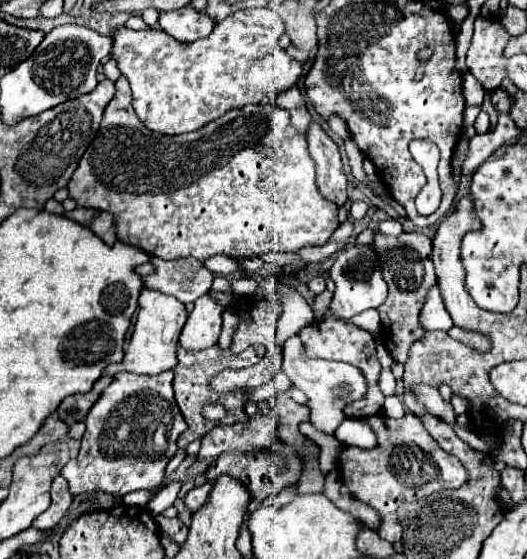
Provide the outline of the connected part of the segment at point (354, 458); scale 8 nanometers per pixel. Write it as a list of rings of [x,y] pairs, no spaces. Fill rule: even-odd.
[[[408,413],[402,419],[374,415],[366,419],[372,429],[376,429],[376,435],[380,435],[380,445],[372,451],[346,445],[340,453],[342,481],[356,499],[374,507],[382,515],[378,535],[396,543],[402,539],[402,525],[398,519],[398,507],[402,501],[418,501],[444,489],[460,489],[468,481],[468,471],[454,455],[440,449],[416,415]]]

